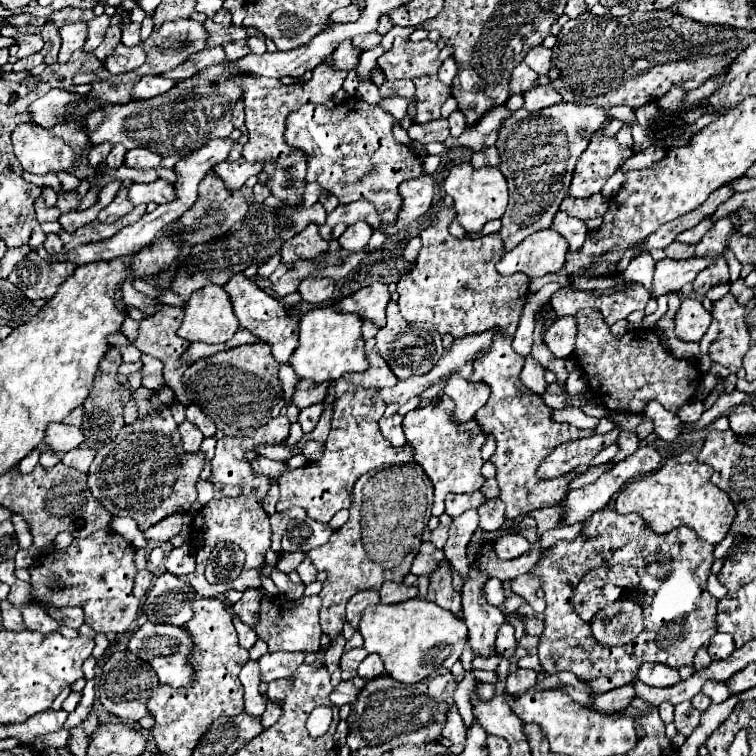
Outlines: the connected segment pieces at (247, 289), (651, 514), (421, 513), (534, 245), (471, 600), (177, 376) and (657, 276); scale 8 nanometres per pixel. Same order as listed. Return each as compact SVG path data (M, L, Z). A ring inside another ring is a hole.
M236 274L226 286L224 286L232 298L234 312L240 320L240 326L244 330L250 330L256 338L262 342L268 342L274 346L272 356L278 364L290 364L290 356L298 346L298 320L290 318L290 310L284 306L284 302L270 298L266 292L262 292L254 280L246 278L244 274Z
M682 452L678 456L672 456L660 470L628 484L616 498L614 510L618 514L640 514L658 534L668 534L684 524L694 528L702 540L718 544L730 532L736 508L730 502L728 494L710 482L710 474L712 468L708 464L700 464L694 454Z
M416 462L370 470L354 484L348 522L338 532L334 532L324 546L314 548L308 554L280 554L278 570L284 574L296 570L304 556L308 556L318 570L324 570L328 574L318 596L322 598L322 632L330 638L330 642L334 642L342 634L344 606L356 592L380 590L384 580L402 582L406 578L420 550L422 534L428 528L432 496L432 482L428 482L428 476L424 474L424 470L420 470L420 466L416 466Z
M542 230L528 236L516 250L504 254L496 264L502 276L512 276L522 272L530 278L546 276L550 272L560 272L568 252L568 242L554 230Z
M476 562L470 564L468 580L462 590L462 606L464 606L464 622L468 626L468 642L472 644L476 656L492 656L496 630L504 624L504 612L484 598L484 584L488 582L488 574L480 572Z
M162 306L154 316L148 316L146 320L140 322L140 332L138 332L138 338L134 340L134 346L142 352L142 354L148 354L148 356L154 356L158 358L162 364L164 364L164 384L174 392L176 400L184 406L188 406L192 400L190 396L186 394L186 388L184 388L184 382L182 382L182 374L186 372L186 368L190 366L190 362L182 362L182 354L184 350L188 350L190 342L180 338L176 332L182 324L182 318L184 318L184 312L182 308L176 308L176 306Z
M664 258L656 262L654 270L654 296L662 296L670 290L680 290L684 284L694 282L698 272L712 264L710 258L688 258L688 260L670 260Z

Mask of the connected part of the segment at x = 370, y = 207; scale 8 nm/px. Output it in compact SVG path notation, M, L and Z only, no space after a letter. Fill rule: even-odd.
M356 200L356 202L350 202L350 204L338 206L334 212L328 214L326 224L328 224L330 228L332 228L334 224L340 224L340 222L344 222L346 226L350 226L350 224L356 222L356 220L366 220L374 230L382 230L380 216L377 214L373 203L368 200Z

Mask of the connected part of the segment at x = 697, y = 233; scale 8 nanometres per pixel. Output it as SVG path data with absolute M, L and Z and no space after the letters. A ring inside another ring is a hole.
M708 216L708 218L704 218L698 226L694 226L692 230L688 230L688 232L684 232L684 234L678 234L676 236L676 240L680 240L680 242L686 242L686 244L696 244L696 242L700 242L702 240L702 236L710 230L710 226L712 226L714 222L712 222L712 216Z

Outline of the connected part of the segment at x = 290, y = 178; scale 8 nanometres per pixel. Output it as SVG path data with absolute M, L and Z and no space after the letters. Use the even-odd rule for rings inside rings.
M318 64L312 72L312 78L298 86L298 84L282 84L280 80L272 78L260 78L260 76L236 76L234 82L238 82L244 88L244 104L246 104L246 128L248 128L248 144L244 144L244 158L246 160L262 160L264 162L264 174L258 174L258 178L270 186L272 194L278 196L282 202L288 202L290 206L302 206L302 192L304 192L304 178L306 178L306 156L300 154L300 150L292 150L284 142L284 126L288 114L298 110L300 106L314 102L324 106L334 106L332 94L342 88L342 82L346 78L346 72L338 72L330 68L328 64Z

